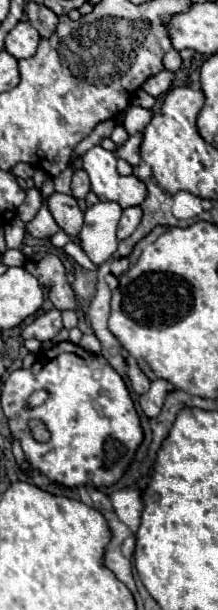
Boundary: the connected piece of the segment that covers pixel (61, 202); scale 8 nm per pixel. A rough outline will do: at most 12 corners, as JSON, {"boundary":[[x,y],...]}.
{"boundary":[[53,193],[47,207],[71,237],[83,227],[83,213],[71,195]]}

